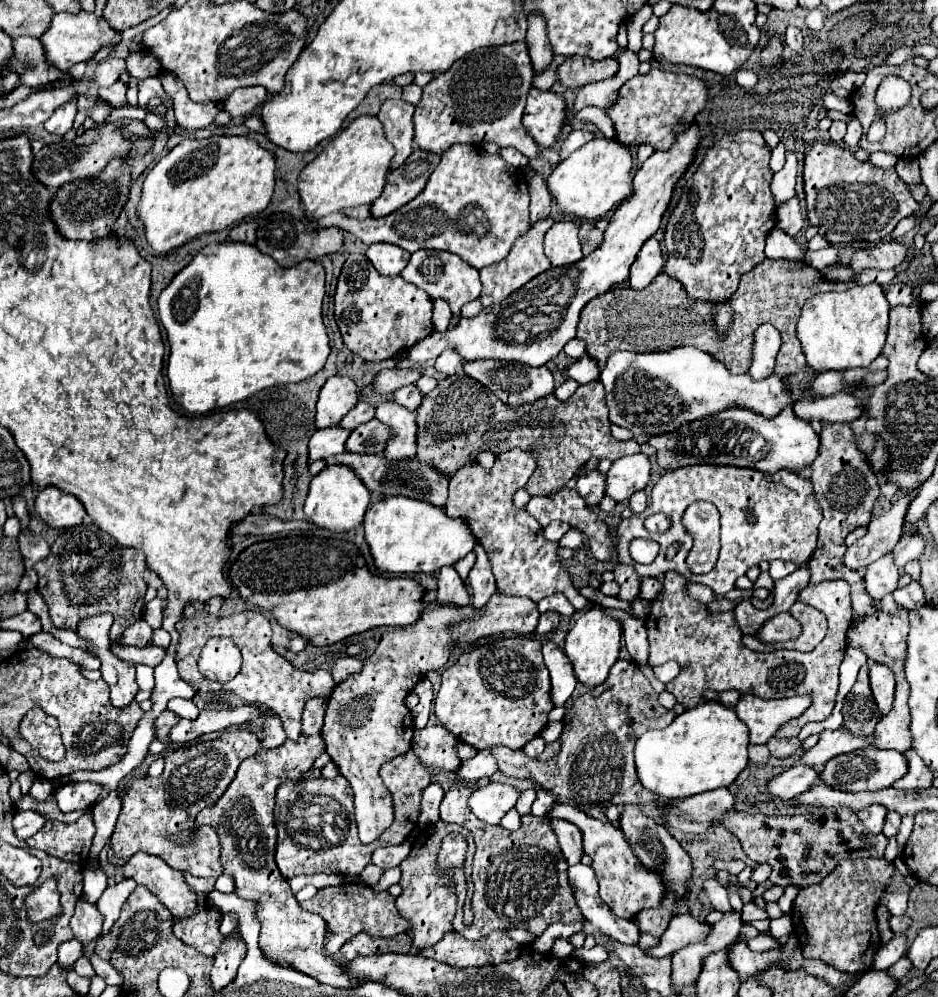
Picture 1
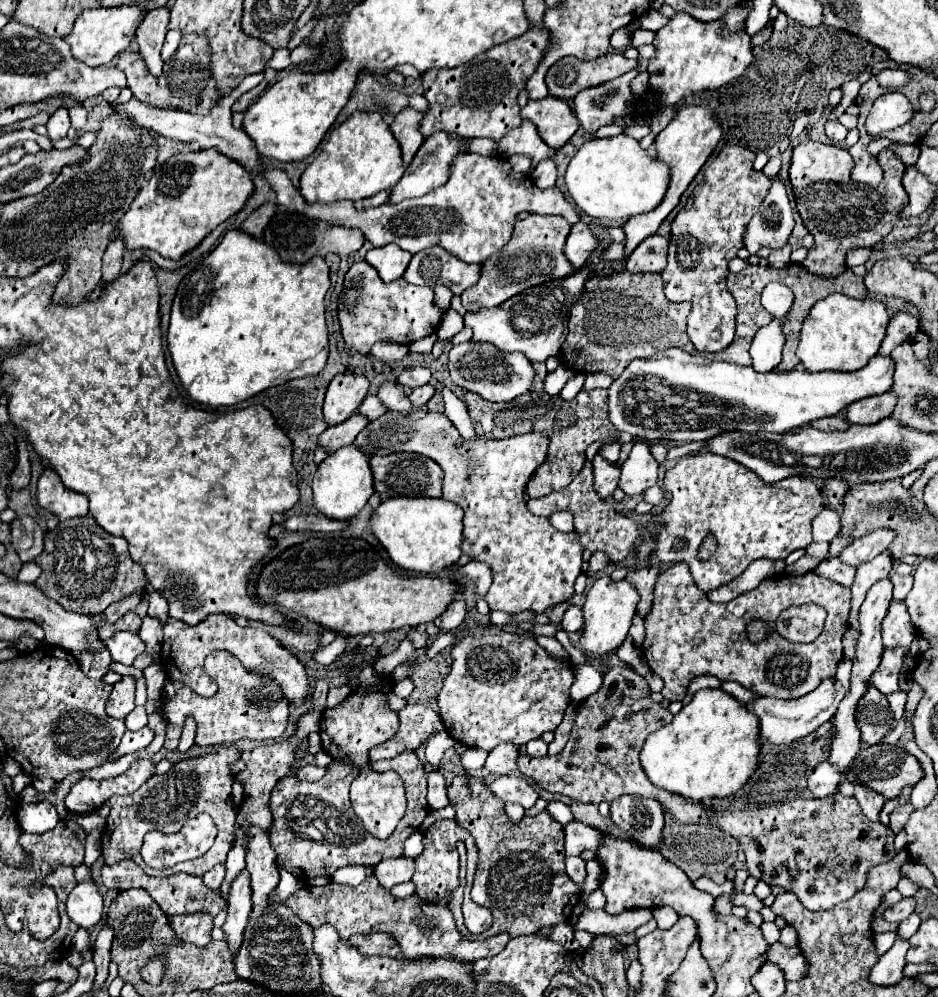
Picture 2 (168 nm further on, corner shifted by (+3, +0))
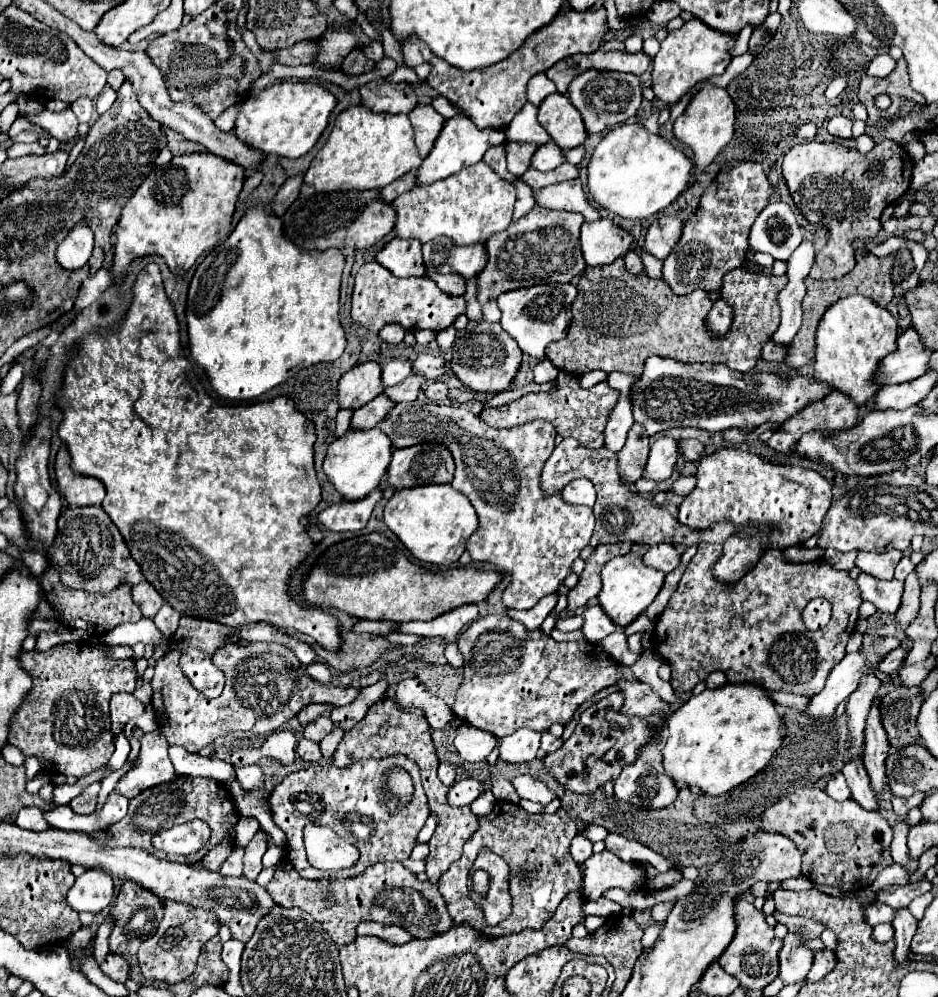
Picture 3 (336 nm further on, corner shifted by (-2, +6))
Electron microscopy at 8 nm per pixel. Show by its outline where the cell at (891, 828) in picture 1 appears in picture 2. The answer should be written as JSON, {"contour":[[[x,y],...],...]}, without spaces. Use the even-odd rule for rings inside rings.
{"contour":[[[908,802],[908,804],[896,808],[896,810],[890,814],[890,828],[894,830],[894,834],[898,834],[898,832],[904,828],[904,824],[906,824],[908,816],[912,814],[912,810],[914,810],[914,808],[912,808],[912,804]]]}

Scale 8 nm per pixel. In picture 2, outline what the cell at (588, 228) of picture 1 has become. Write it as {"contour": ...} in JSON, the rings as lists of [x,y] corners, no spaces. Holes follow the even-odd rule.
{"contour":[[[620,242],[608,244],[608,248],[602,250],[602,258],[604,260],[624,260],[624,244]]]}

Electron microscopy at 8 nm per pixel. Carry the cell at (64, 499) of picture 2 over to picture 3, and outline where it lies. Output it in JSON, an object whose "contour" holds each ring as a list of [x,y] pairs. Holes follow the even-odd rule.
{"contour":[[[61,446],[55,460],[57,486],[61,496],[75,506],[93,506],[101,504],[105,498],[105,486],[97,478],[81,476],[71,470],[71,458],[67,446]]]}

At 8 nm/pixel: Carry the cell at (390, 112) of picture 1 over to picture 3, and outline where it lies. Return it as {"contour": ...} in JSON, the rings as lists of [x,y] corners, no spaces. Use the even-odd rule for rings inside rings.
{"contour":[[[419,104],[413,112],[409,112],[409,120],[415,128],[415,144],[419,148],[419,154],[421,158],[427,158],[437,136],[445,126],[445,118],[439,112],[435,112],[431,104]]]}

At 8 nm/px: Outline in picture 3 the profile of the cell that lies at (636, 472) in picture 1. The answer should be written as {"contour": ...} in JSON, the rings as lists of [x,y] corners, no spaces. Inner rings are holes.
{"contour":[[[659,438],[651,446],[649,462],[645,466],[645,478],[649,480],[667,480],[671,478],[677,458],[679,458],[679,442],[673,438]]]}

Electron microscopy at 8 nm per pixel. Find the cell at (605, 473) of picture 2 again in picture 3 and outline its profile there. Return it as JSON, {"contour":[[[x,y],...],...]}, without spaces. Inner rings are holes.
{"contour":[[[633,424],[627,436],[627,444],[619,452],[619,474],[625,484],[637,482],[645,472],[645,462],[649,458],[649,436],[641,424]]]}

